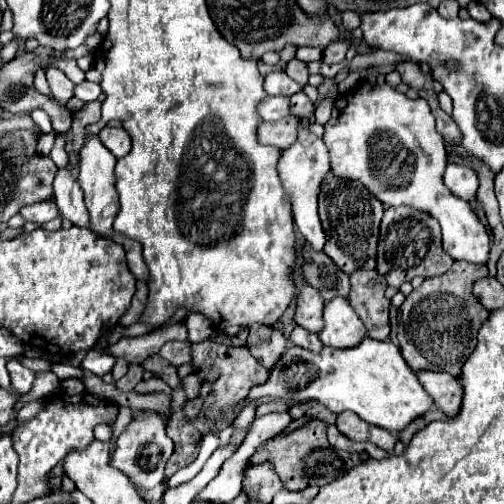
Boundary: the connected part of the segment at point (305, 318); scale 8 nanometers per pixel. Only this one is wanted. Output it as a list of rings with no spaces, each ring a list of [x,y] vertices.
[[[297,283],[299,295],[297,295],[297,311],[295,311],[295,321],[297,325],[305,327],[307,331],[319,333],[323,327],[321,321],[321,311],[325,307],[325,301],[321,299],[321,293],[305,283]]]

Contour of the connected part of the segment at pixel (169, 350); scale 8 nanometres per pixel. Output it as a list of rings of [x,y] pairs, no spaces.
[[[167,341],[161,347],[159,355],[163,359],[167,359],[171,365],[177,365],[177,367],[185,365],[185,363],[191,361],[191,343],[189,341],[185,341],[185,343],[181,343],[181,341]]]

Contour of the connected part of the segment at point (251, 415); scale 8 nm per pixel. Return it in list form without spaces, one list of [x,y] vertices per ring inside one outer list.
[[[251,403],[249,407],[245,407],[245,409],[241,411],[241,415],[239,415],[239,417],[233,421],[235,431],[239,431],[239,429],[247,427],[249,423],[253,423],[253,419],[255,419],[255,409],[257,409],[257,405],[255,405],[255,403]]]

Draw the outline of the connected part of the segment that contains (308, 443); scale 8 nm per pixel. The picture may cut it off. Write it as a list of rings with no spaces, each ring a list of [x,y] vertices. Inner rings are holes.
[[[309,419],[303,427],[295,429],[293,433],[275,435],[273,439],[269,439],[261,447],[257,447],[257,451],[249,457],[249,463],[251,465],[263,463],[263,461],[273,463],[277,475],[283,477],[285,489],[301,491],[311,485],[331,483],[331,481],[339,479],[341,475],[345,475],[349,471],[349,467],[355,467],[355,465],[363,463],[365,459],[367,459],[365,453],[347,453],[347,451],[333,449],[327,441],[327,423],[321,419]]]

